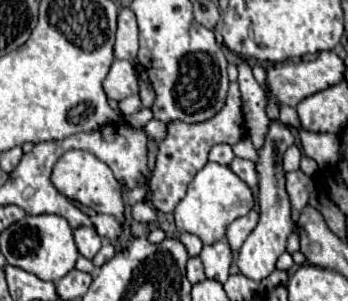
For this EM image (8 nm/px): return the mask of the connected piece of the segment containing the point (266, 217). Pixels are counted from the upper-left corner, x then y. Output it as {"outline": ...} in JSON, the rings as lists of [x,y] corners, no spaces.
{"outline":[[[273,121],[269,135],[265,139],[263,149],[259,151],[259,163],[257,163],[257,173],[259,173],[259,205],[261,205],[261,219],[257,227],[251,231],[251,235],[245,239],[243,247],[239,249],[237,265],[245,277],[251,277],[255,281],[261,281],[269,277],[275,271],[275,263],[281,253],[287,249],[287,237],[293,231],[293,221],[291,221],[291,205],[289,205],[289,195],[285,191],[285,171],[281,167],[281,157],[287,147],[295,143],[291,131],[279,123]]]}

